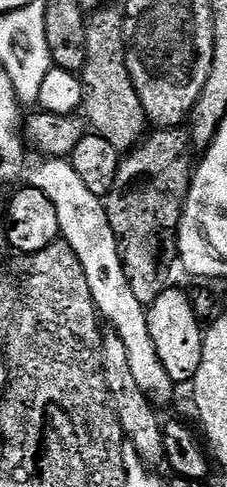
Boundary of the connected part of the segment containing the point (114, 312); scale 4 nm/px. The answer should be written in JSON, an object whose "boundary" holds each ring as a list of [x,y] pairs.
{"boundary":[[[43,160],[42,164],[31,171],[28,181],[52,201],[53,208],[56,209],[59,236],[76,253],[99,316],[105,322],[107,320],[107,324],[117,332],[120,341],[124,341],[132,377],[136,377],[136,382],[146,395],[168,398],[170,390],[175,390],[176,384],[165,372],[164,365],[157,356],[156,346],[148,329],[145,304],[133,296],[132,285],[124,277],[118,242],[108,223],[103,200],[85,188],[84,181],[77,176],[74,167],[67,160]]]}

